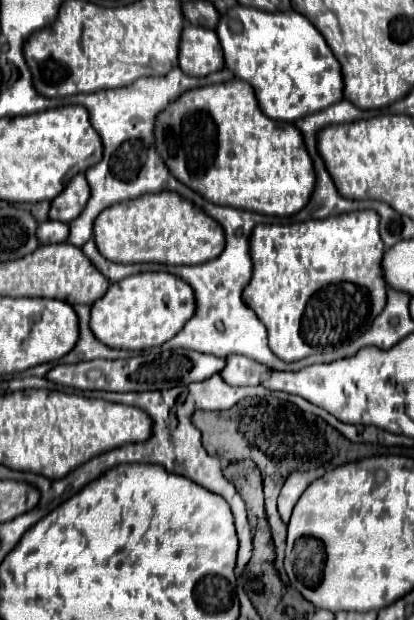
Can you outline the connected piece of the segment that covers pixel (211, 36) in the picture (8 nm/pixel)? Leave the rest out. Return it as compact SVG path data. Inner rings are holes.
M185 24L181 32L179 68L189 76L207 76L223 68L223 54L217 34L209 28Z

